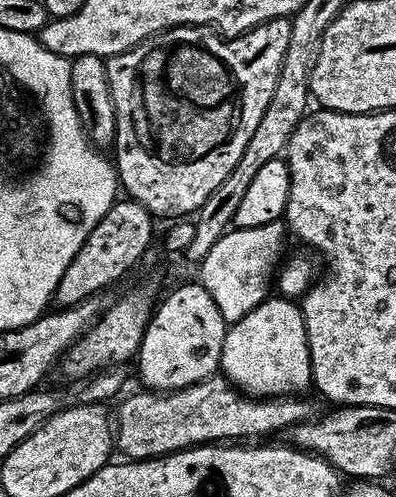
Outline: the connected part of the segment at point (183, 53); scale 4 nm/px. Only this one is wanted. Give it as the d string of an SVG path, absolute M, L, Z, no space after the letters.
M273 18L262 26L254 26L245 36L235 36L224 40L212 27L205 26L172 26L169 30L138 42L132 50L116 54L106 59L107 75L111 85L111 99L115 105L115 141L113 165L117 171L118 181L128 195L140 202L156 219L178 219L180 216L194 215L209 200L211 194L229 176L231 169L241 160L245 148L249 144L249 136L257 132L257 124L261 124L261 116L265 116L265 108L269 108L269 100L273 96L273 88L277 88L277 76L281 72L281 64L285 60L285 48L289 48L289 32L291 18Z

